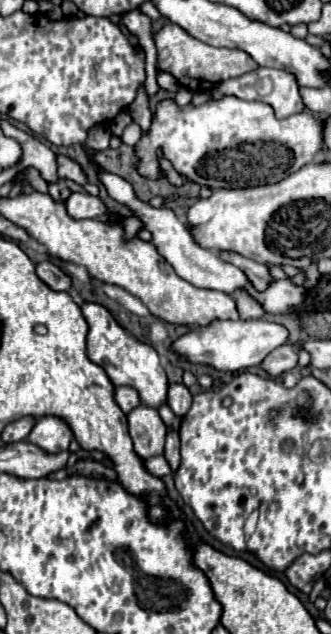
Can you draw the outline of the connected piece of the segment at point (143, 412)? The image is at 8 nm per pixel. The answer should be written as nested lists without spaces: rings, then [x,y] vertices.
[[[140,404],[134,410],[130,410],[126,420],[128,420],[130,438],[134,442],[134,452],[140,458],[152,458],[164,452],[166,428],[154,408]]]

